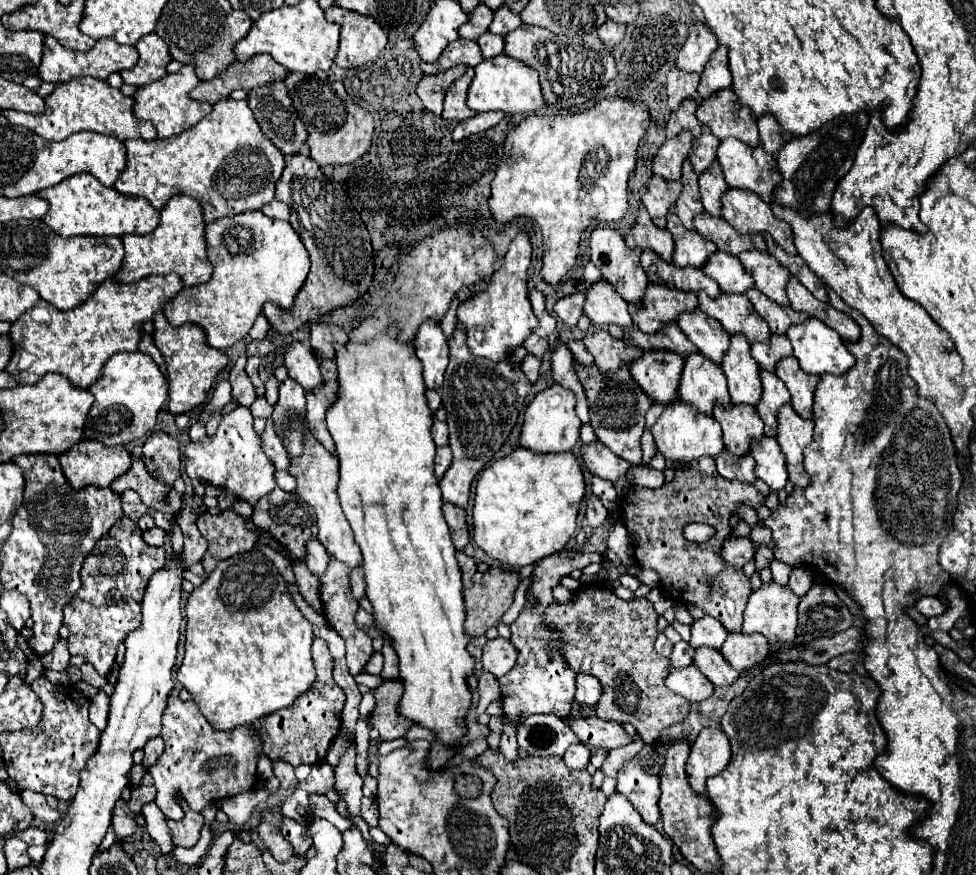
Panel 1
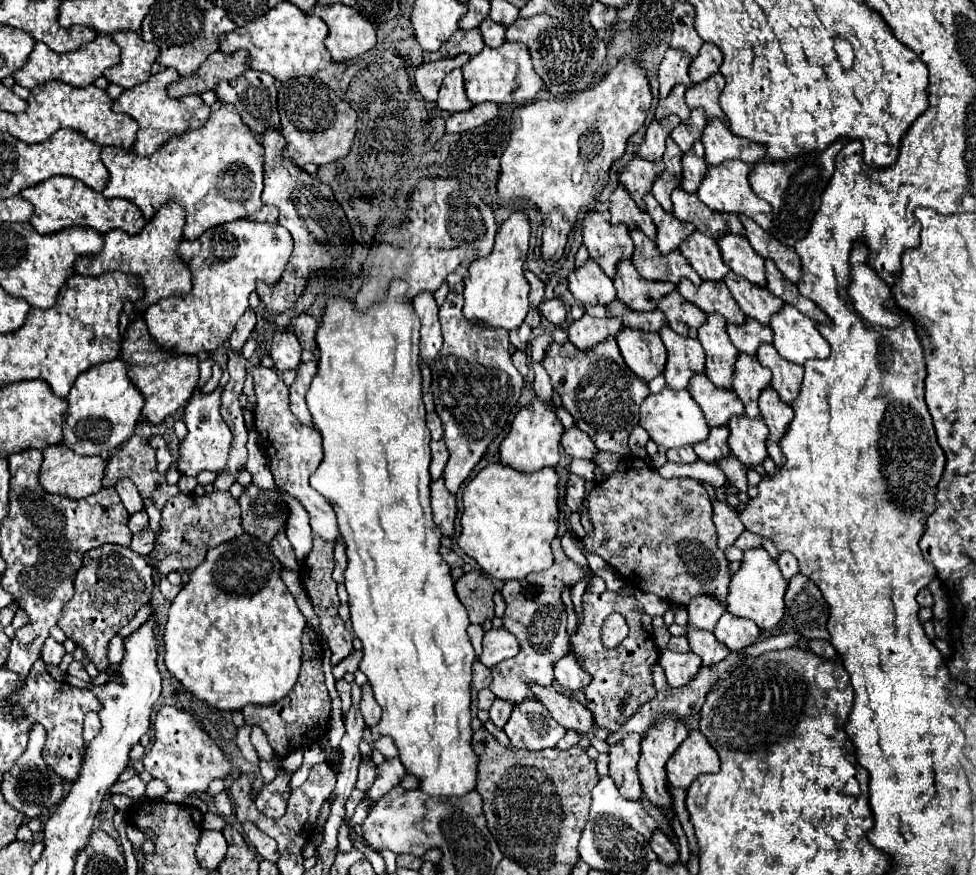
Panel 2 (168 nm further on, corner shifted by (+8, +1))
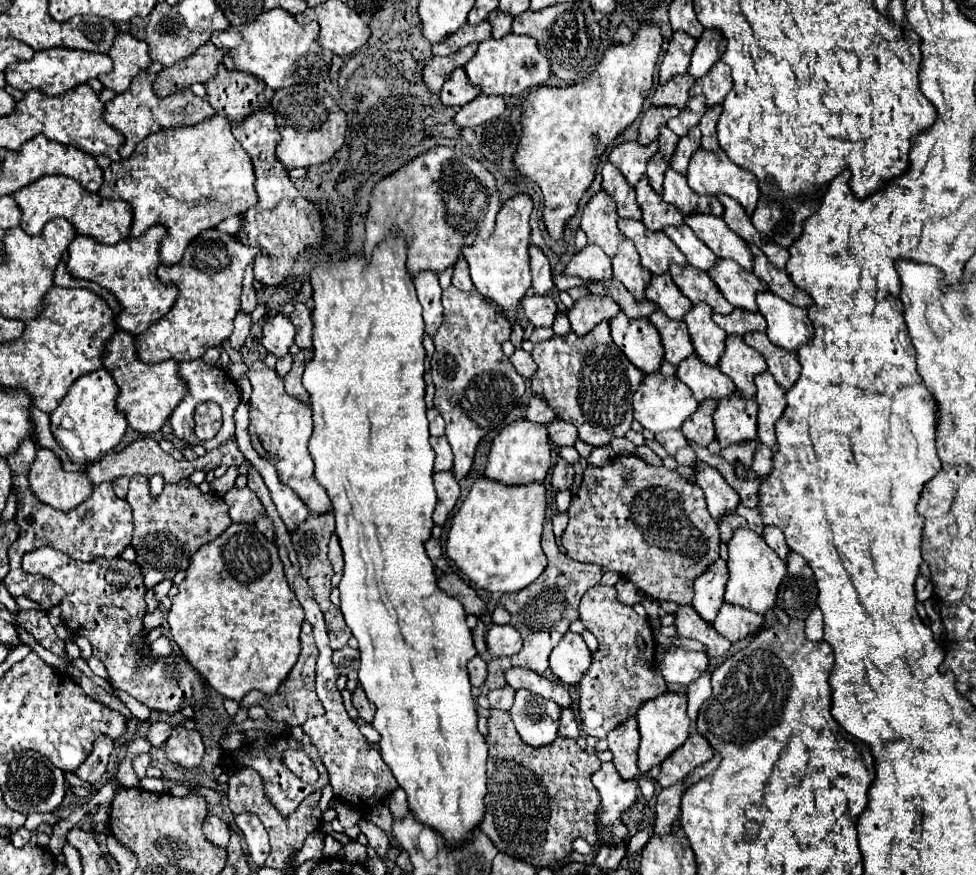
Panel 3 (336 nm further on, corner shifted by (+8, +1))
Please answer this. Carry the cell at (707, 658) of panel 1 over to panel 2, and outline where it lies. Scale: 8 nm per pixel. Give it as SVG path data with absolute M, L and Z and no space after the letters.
M688 625L686 629L688 629L686 637L690 641L690 649L702 657L702 665L714 665L728 657L730 649L724 643L720 643L714 637L714 633L698 629L694 625Z

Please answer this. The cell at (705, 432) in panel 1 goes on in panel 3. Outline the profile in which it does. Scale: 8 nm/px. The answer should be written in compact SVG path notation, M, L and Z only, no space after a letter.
M660 371L646 375L634 393L634 419L652 433L662 433L670 429L680 429L688 417L698 409L696 399L688 393L688 387L678 377L664 377Z

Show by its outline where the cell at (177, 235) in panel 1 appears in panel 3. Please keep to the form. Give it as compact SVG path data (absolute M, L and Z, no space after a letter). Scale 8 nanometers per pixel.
M154 225L144 235L128 237L116 245L104 245L104 243L96 241L94 237L78 235L68 247L70 257L68 257L66 267L68 267L70 275L74 275L78 279L96 281L102 287L110 289L122 305L122 313L116 317L116 323L120 325L120 329L124 329L132 335L140 335L152 323L156 323L160 317L164 317L178 297L176 285L172 285L172 283L166 285L156 275L156 269L160 265L160 255L158 255L160 241L166 235L166 231L168 229L164 225Z

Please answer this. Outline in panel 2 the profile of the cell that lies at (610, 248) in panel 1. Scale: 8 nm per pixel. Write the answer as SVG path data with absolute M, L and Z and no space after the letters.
M592 211L586 213L582 221L584 229L584 245L590 251L590 257L608 273L608 277L616 275L616 265L622 257L632 257L634 245L628 237L628 229L624 229L624 223L610 223L602 213Z

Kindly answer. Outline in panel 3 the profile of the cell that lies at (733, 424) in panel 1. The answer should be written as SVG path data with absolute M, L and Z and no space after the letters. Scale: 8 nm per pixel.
M696 355L688 357L684 363L678 365L676 377L690 387L690 391L694 393L694 399L698 403L702 403L706 399L714 399L714 401L728 399L736 391L730 377L720 373L718 367L704 365L702 361L698 361Z

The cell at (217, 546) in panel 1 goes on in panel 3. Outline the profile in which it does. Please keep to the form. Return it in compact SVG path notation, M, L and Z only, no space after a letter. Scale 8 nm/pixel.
M140 475L130 479L130 491L126 497L132 515L134 515L134 539L132 547L136 549L136 563L142 569L144 585L154 589L160 581L172 579L178 569L186 569L190 557L198 551L200 545L214 541L232 525L228 505L222 497L214 493L202 493L196 485L182 481L176 485L164 485L164 491L152 499L148 491L148 481Z

